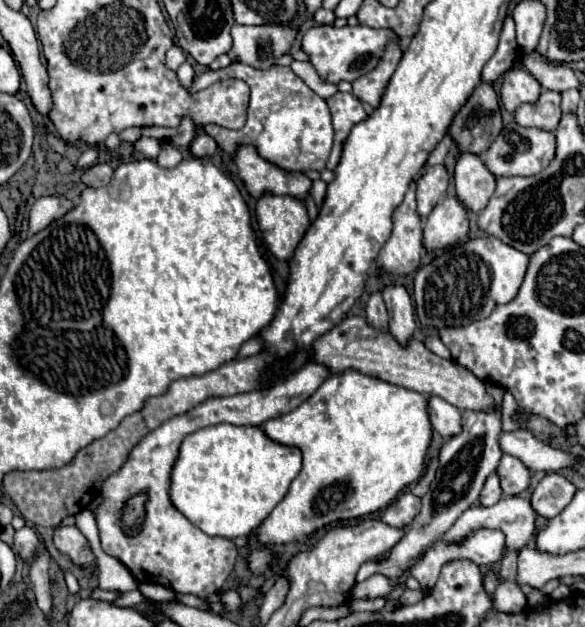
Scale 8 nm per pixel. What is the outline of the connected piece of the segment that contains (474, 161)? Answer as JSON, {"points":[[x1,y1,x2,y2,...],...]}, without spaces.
{"points":[[464,152,456,160,454,182,456,182,456,196,460,198,460,202,468,210,480,212,494,194,496,178,488,170,488,166,484,166,484,160,478,154]]}

